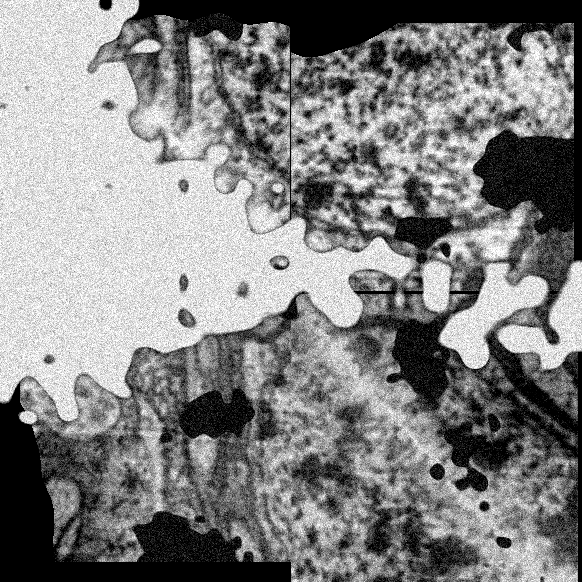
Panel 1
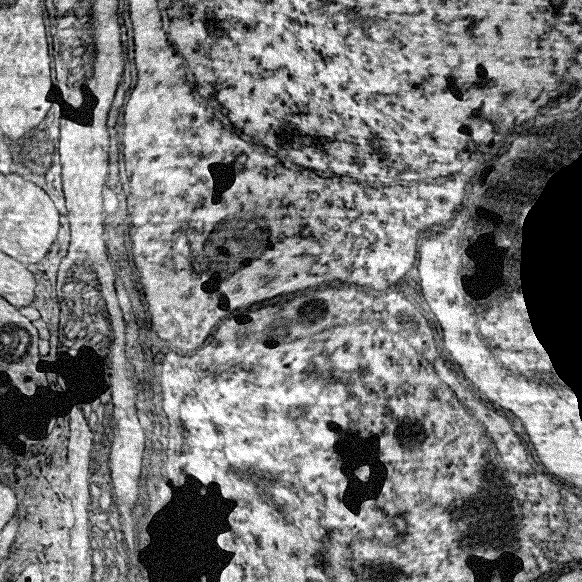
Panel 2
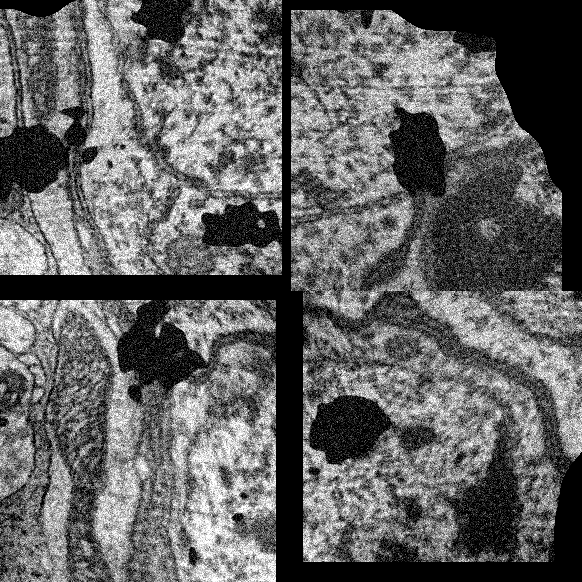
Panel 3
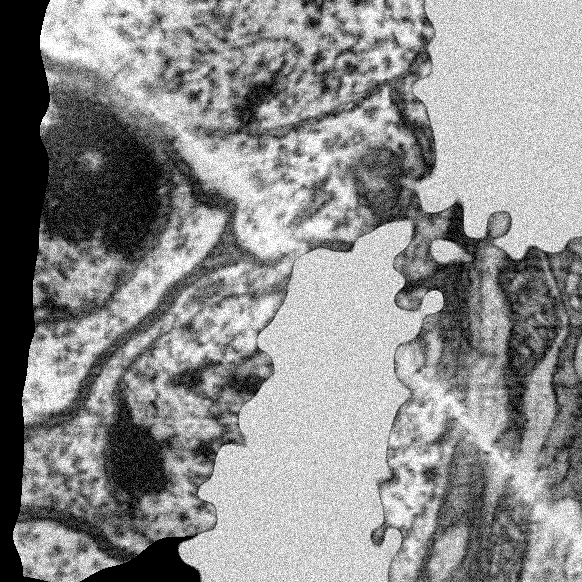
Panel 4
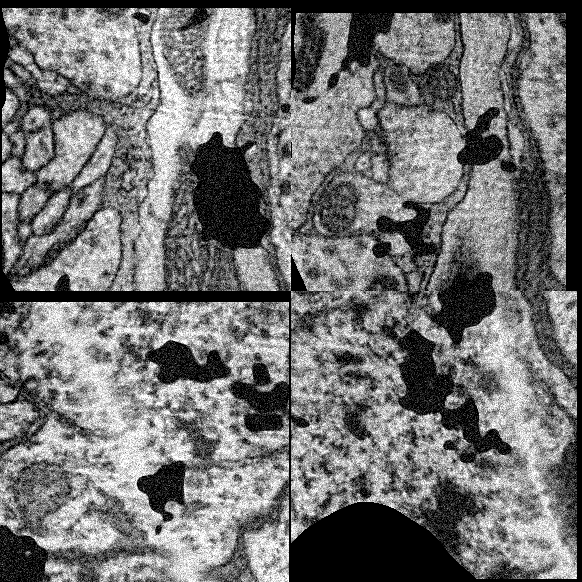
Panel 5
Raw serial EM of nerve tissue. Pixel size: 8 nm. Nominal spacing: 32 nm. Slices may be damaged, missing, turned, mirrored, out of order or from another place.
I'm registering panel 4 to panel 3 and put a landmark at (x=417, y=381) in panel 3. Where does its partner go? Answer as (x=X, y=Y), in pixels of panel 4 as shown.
(x=192, y=324)

